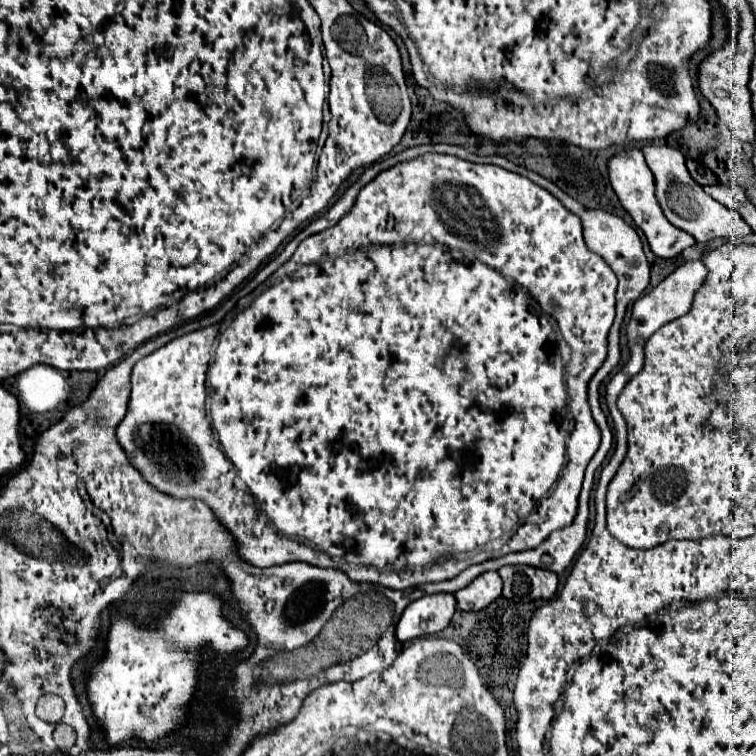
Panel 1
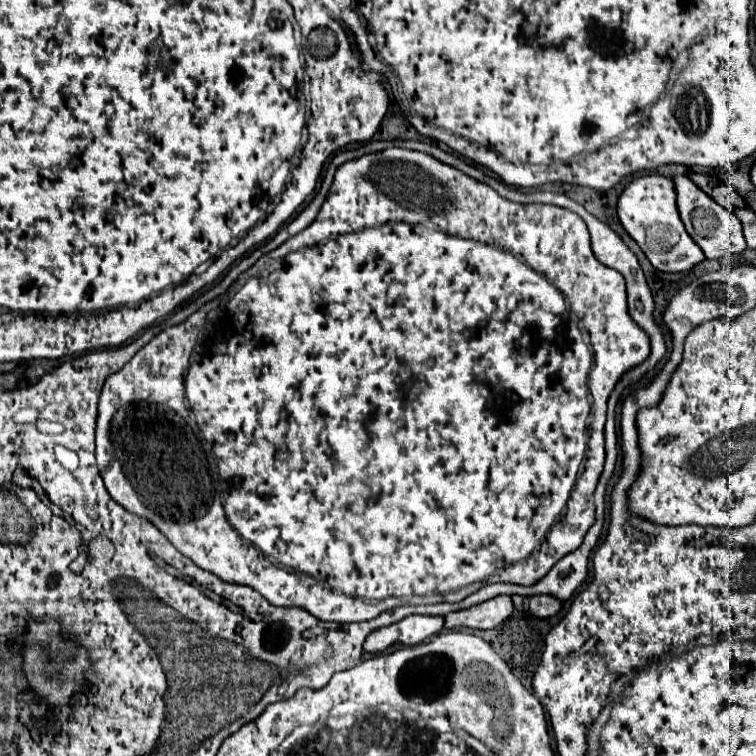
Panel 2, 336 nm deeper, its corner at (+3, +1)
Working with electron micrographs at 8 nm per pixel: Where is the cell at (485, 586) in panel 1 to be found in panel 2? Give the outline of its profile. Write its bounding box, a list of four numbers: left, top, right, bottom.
[445,596,513,630]

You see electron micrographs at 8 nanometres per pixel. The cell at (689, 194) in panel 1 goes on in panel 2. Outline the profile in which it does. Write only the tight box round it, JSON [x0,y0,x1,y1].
[673,176,747,258]

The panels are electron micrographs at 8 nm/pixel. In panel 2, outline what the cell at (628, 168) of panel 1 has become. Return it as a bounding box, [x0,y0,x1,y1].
[617,174,705,272]

